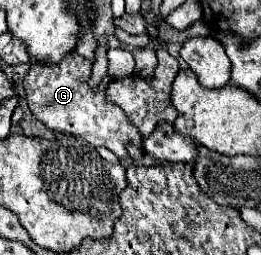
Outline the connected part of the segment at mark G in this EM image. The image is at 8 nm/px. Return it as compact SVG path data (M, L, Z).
M76 51L68 53L60 63L48 65L48 63L32 63L30 71L22 79L24 97L28 103L28 109L52 131L68 133L68 135L80 135L90 145L98 147L104 145L110 151L114 151L120 159L128 157L128 143L142 149L142 135L132 127L130 119L124 115L120 107L116 107L112 101L106 99L106 87L114 81L112 75L106 75L98 89L94 91L88 81L92 77L92 65L94 61L78 55Z

